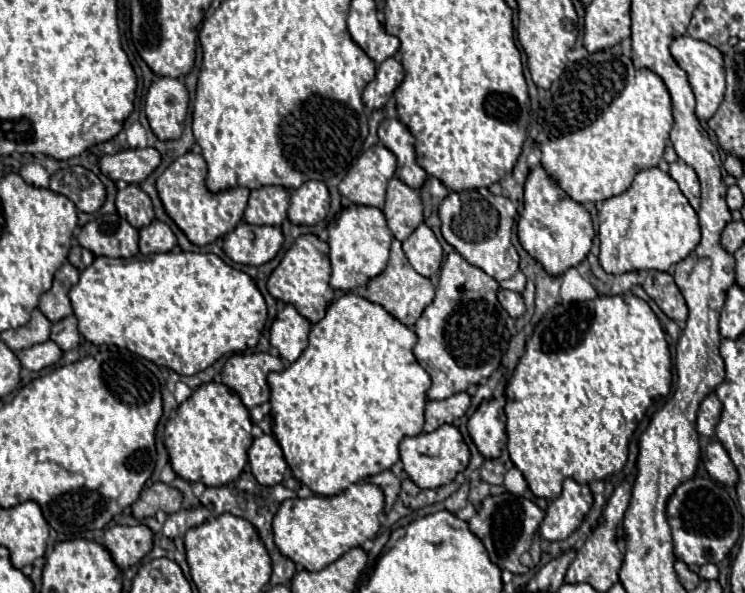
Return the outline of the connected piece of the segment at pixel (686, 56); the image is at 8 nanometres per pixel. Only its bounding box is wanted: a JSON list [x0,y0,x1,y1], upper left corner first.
[670,35,724,123]

